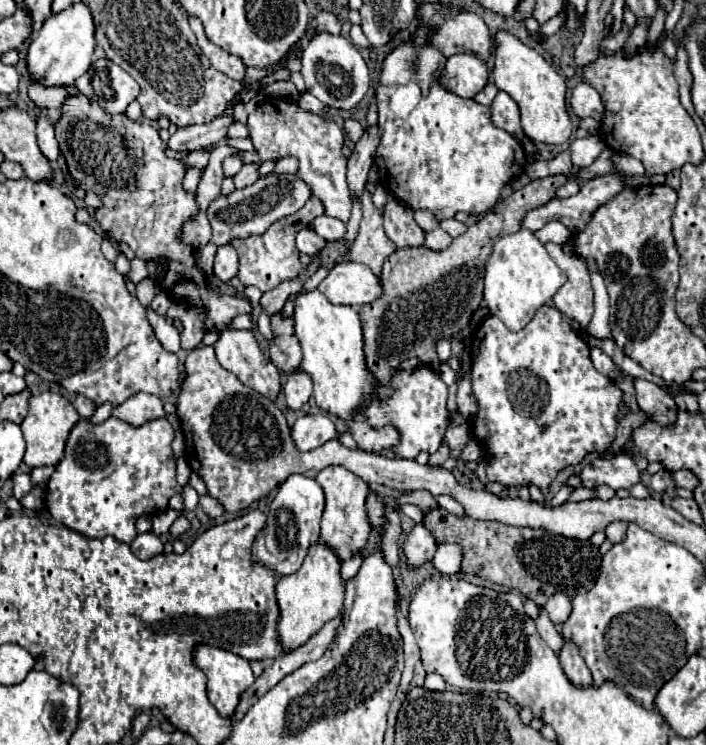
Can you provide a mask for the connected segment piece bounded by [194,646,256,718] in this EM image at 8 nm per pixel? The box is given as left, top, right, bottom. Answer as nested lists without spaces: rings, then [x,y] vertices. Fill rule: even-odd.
[[[196,646],[194,660],[196,660],[198,668],[202,668],[204,674],[208,676],[208,700],[210,700],[210,704],[218,710],[218,714],[222,718],[232,718],[236,714],[238,704],[240,704],[240,696],[256,680],[252,670],[250,670],[248,660],[244,660],[228,650],[220,650],[220,648],[212,648],[212,646]]]

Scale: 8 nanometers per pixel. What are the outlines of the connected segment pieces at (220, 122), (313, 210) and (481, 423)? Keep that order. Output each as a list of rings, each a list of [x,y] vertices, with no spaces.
[[[236,98],[228,104],[226,112],[222,116],[218,116],[216,120],[212,120],[212,122],[192,124],[188,128],[178,128],[178,132],[168,142],[168,148],[182,152],[182,150],[198,150],[202,146],[222,142],[226,138],[228,126],[234,122],[232,120],[232,106],[234,106],[234,102],[236,102]]]
[[[310,198],[304,208],[300,208],[296,214],[292,216],[286,216],[282,220],[278,220],[274,226],[268,228],[268,232],[264,232],[262,236],[250,236],[246,240],[232,240],[230,244],[238,250],[238,256],[240,256],[240,272],[238,272],[238,278],[244,286],[256,286],[260,288],[262,292],[266,290],[272,290],[276,288],[280,282],[284,280],[290,280],[294,278],[302,268],[304,264],[300,262],[300,252],[296,250],[294,246],[294,236],[300,228],[308,226],[310,220],[314,220],[316,216],[320,216],[324,212],[322,204],[318,198]]]
[[[542,306],[534,318],[520,330],[520,332],[512,332],[504,326],[504,322],[496,316],[486,316],[484,322],[478,326],[478,330],[474,332],[472,336],[472,390],[474,390],[474,396],[478,400],[478,414],[470,420],[470,426],[472,426],[472,432],[474,436],[478,438],[478,442],[482,442],[484,450],[492,456],[492,462],[486,464],[486,474],[492,482],[500,482],[500,484],[506,484],[506,486],[516,486],[516,484],[536,484],[540,490],[546,490],[548,484],[556,478],[558,470],[566,468],[566,466],[572,466],[572,464],[578,464],[586,454],[590,452],[604,452],[614,436],[616,436],[616,412],[618,412],[618,406],[622,402],[622,390],[614,384],[608,384],[608,378],[602,376],[594,366],[592,366],[592,360],[590,360],[590,348],[588,344],[572,332],[572,326],[570,326],[570,320],[558,312],[554,306]]]

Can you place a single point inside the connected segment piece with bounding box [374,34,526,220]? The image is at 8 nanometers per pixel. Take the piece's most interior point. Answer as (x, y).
(445, 156)

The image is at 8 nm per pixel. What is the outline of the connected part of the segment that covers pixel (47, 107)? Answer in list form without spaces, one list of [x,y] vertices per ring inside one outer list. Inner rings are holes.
[[[36,78],[30,80],[28,84],[28,96],[34,104],[38,104],[46,116],[50,118],[50,122],[56,122],[60,116],[60,104],[64,100],[66,94],[76,94],[76,88],[48,88],[42,82],[38,82]]]

